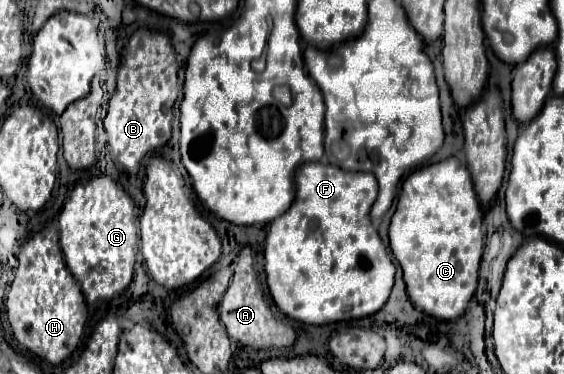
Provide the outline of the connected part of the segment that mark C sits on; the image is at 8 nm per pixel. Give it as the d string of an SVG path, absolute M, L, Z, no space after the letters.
M449 157L445 161L413 171L401 185L401 195L389 227L391 251L403 269L403 279L405 279L407 295L411 303L417 309L441 321L451 321L465 313L477 289L479 263L485 247L483 209L481 209L479 197L475 195L471 173L467 171L465 165L467 163L463 163L457 157Z

